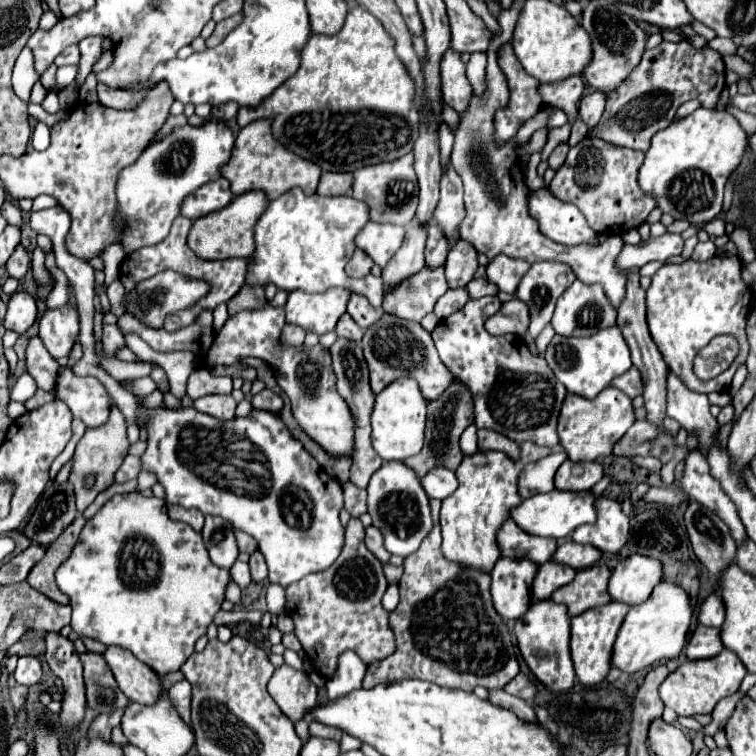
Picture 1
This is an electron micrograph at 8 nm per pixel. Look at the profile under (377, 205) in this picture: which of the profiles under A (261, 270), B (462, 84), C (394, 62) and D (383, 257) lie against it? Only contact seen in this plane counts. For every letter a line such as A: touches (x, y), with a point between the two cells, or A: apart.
A: touches (364, 202)
B: apart
C: touches (382, 161)
D: touches (387, 222)

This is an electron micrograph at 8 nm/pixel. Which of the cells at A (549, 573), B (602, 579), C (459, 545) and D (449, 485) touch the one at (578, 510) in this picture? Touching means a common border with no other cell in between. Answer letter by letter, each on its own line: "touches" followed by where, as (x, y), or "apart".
A: apart
B: apart
C: touches (515, 507)
D: apart

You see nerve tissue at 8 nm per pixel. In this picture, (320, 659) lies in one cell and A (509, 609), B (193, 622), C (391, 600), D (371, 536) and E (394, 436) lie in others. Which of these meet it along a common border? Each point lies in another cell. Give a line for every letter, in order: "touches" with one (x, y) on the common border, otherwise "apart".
A: apart
B: apart
C: touches (381, 600)
D: touches (369, 550)
E: apart

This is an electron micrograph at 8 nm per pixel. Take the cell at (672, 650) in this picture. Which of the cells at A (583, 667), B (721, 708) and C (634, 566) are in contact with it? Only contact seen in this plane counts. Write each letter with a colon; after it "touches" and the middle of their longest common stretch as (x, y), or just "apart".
A: touches (617, 636)
B: apart
C: touches (649, 596)

